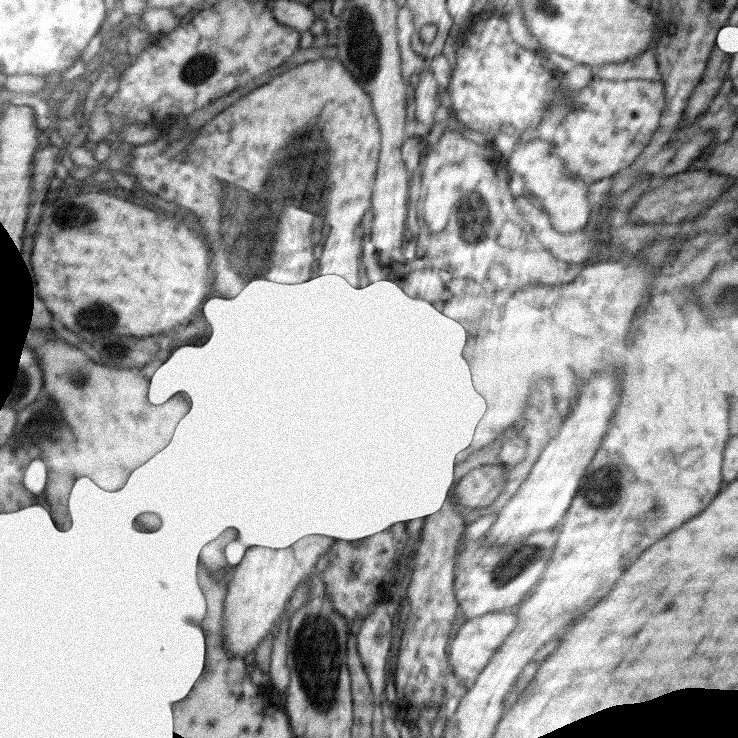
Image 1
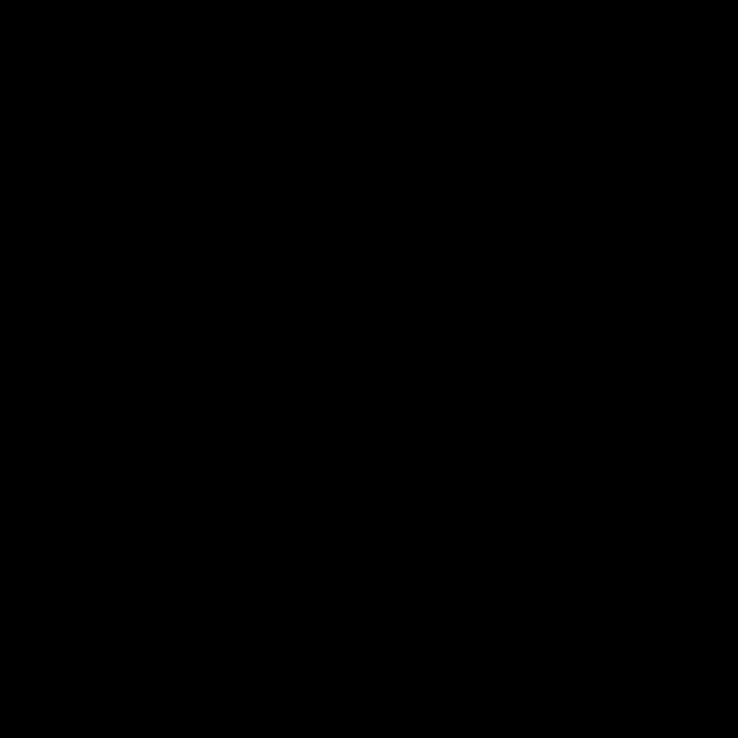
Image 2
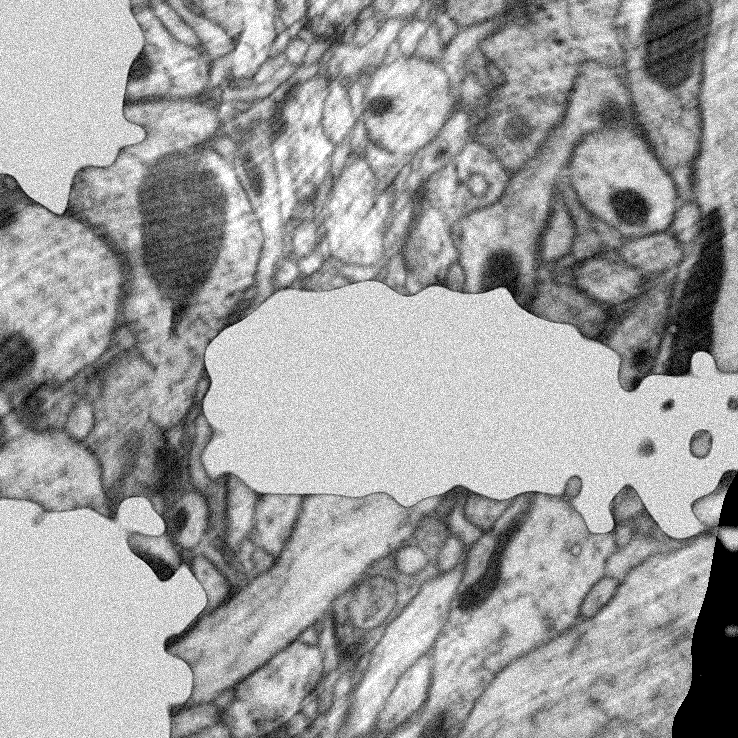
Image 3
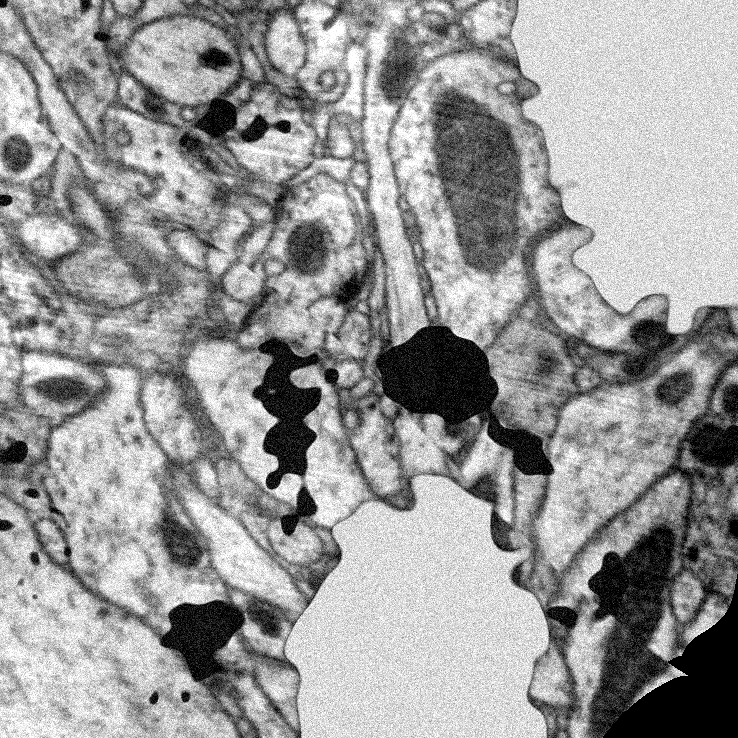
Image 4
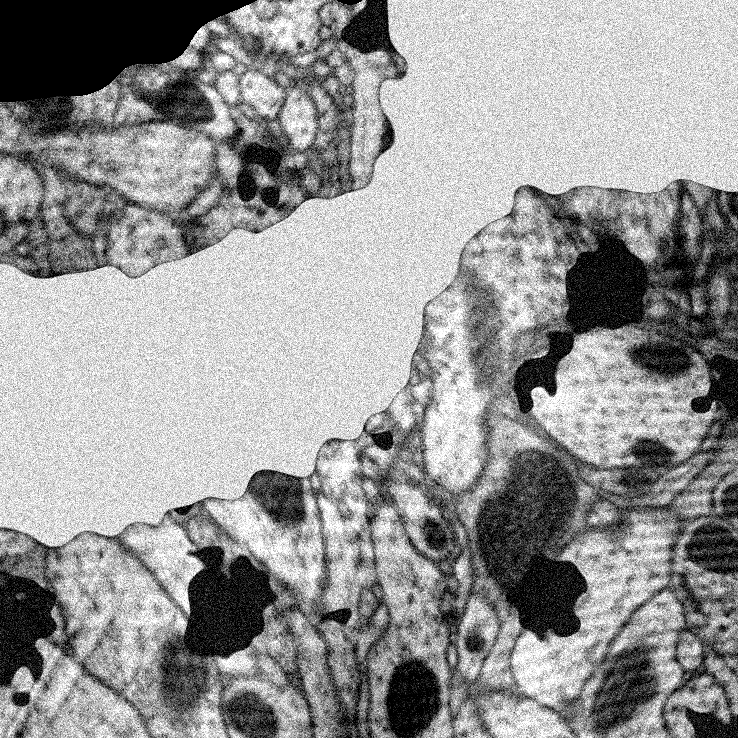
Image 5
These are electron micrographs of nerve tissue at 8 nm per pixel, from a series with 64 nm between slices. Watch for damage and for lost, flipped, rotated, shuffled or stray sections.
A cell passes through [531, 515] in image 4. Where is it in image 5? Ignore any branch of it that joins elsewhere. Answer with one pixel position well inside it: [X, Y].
[534, 505]

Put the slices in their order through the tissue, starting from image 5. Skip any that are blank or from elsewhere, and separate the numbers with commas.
5, 1, 4, 3

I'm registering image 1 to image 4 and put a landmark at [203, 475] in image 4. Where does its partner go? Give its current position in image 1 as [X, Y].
[567, 404]

